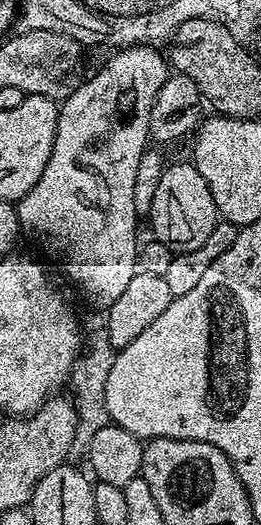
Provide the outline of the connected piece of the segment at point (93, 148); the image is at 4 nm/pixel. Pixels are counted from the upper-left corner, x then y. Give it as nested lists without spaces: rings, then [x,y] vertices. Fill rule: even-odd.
[[[146,42],[126,46],[95,76],[87,75],[58,110],[58,137],[54,140],[44,174],[23,200],[17,201],[18,222],[23,233],[31,232],[50,252],[66,256],[66,272],[86,291],[86,296],[101,310],[108,310],[138,271],[138,223],[140,217],[132,198],[136,186],[136,166],[150,140],[148,118],[160,86],[172,75],[167,57]]]

